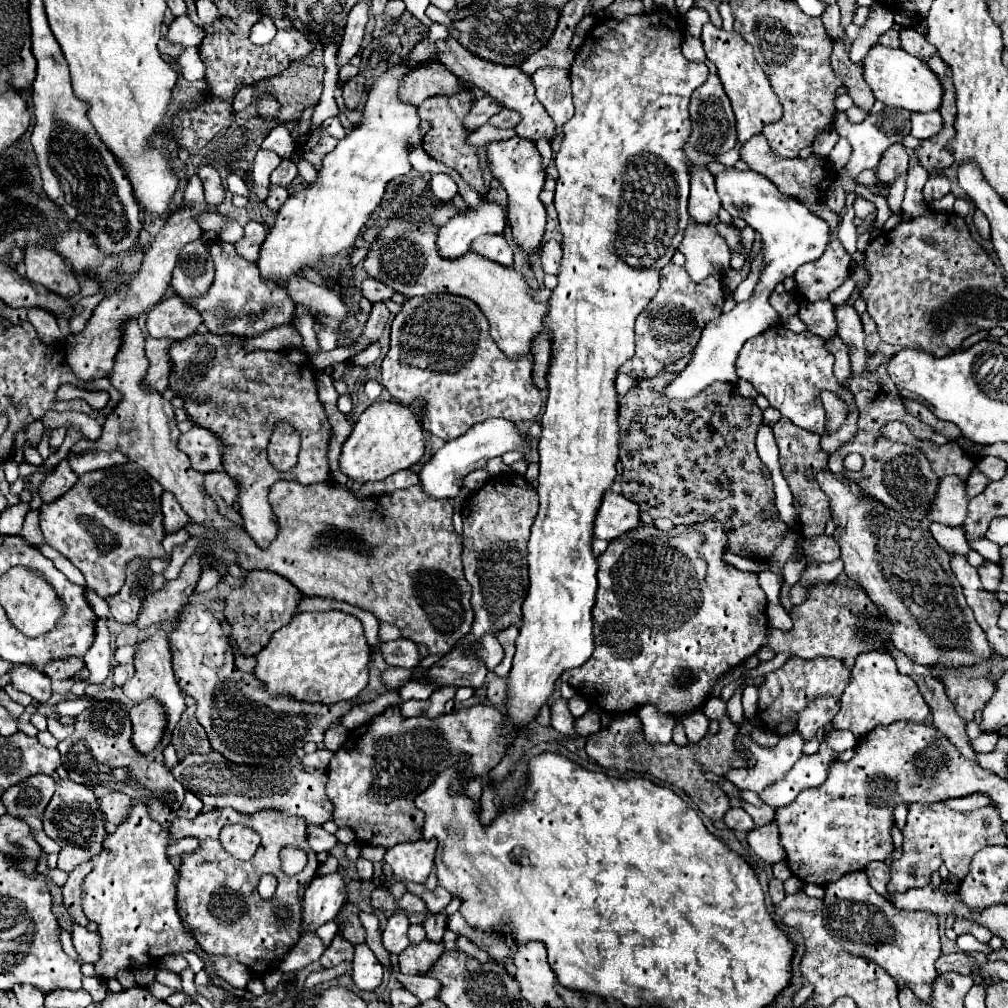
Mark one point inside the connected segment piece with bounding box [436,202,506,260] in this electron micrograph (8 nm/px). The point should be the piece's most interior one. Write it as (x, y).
(454, 239)

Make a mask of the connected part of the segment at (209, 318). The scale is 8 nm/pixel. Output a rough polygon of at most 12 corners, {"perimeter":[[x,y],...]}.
{"perimeter":[[208,244],[216,278],[194,302],[214,334],[254,338],[296,304],[234,244]]}

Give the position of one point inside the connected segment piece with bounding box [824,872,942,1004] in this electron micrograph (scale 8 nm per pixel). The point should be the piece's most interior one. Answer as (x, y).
(906, 944)

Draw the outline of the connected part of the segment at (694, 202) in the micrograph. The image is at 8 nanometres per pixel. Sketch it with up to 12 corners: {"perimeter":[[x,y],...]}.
{"perimeter":[[698,170],[690,178],[688,214],[714,224],[720,210],[714,176]]}

